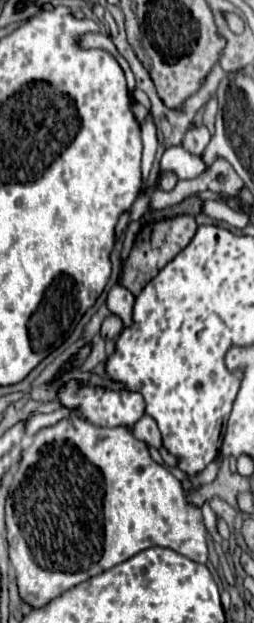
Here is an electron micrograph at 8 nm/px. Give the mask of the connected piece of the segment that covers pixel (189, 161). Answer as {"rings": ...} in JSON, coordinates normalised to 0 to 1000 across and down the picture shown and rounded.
{"rings":[[[697,236],[697,284],[705,287],[760,287],[791,281],[799,271],[807,271],[807,262],[791,252],[736,246],[720,236]]]}

